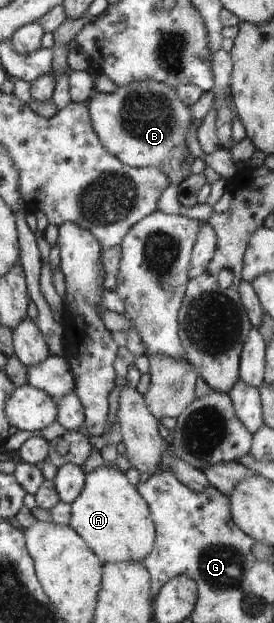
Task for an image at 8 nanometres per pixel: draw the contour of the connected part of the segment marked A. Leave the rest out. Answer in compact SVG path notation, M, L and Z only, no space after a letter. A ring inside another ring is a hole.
M102 466L85 474L84 488L71 504L68 525L84 539L103 564L143 563L154 548L155 524L148 504L118 468Z

